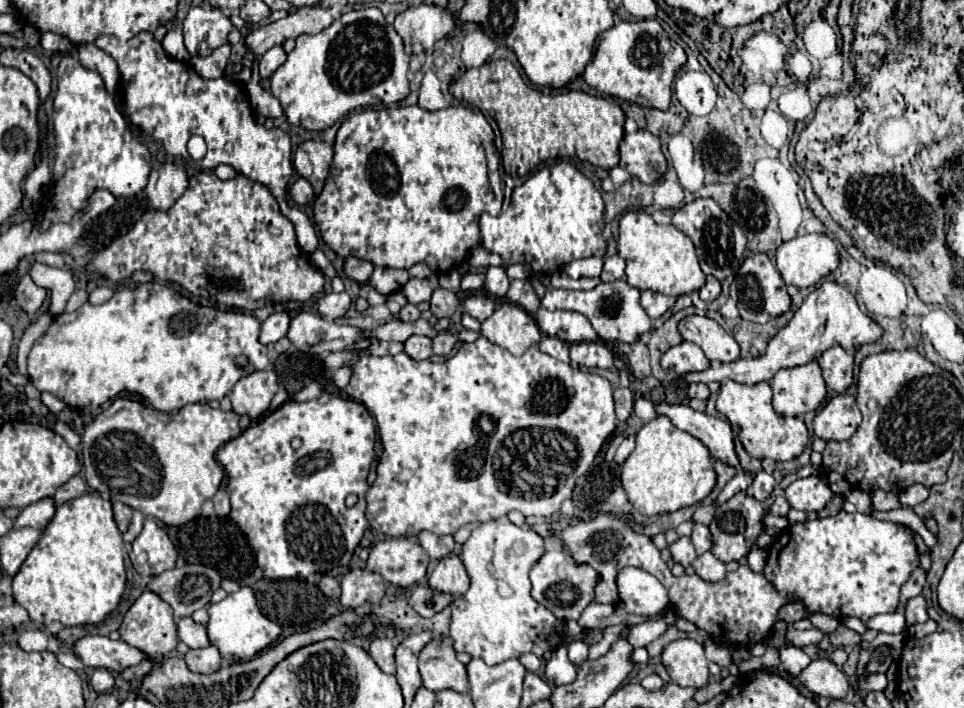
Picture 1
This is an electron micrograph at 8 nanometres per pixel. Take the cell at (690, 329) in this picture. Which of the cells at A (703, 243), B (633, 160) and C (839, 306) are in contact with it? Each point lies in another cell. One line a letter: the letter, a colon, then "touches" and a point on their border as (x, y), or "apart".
A: apart
B: apart
C: touches (726, 361)

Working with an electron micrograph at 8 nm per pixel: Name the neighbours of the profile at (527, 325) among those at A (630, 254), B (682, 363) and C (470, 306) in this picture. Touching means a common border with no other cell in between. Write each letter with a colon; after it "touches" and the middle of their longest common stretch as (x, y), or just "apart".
A: apart
B: apart
C: touches (491, 313)

